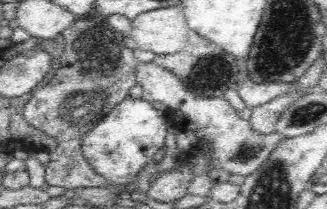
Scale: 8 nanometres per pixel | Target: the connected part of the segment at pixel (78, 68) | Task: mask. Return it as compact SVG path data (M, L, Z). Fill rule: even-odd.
M88 18L75 23L62 34L65 49L57 68L47 82L38 87L24 106L26 121L41 129L57 142L46 163L45 183L65 190L78 187L103 187L110 185L86 164L82 156L82 139L86 133L106 117L115 105L130 98L130 89L136 84L133 50L128 49L123 35L111 30L106 21L90 21Z

